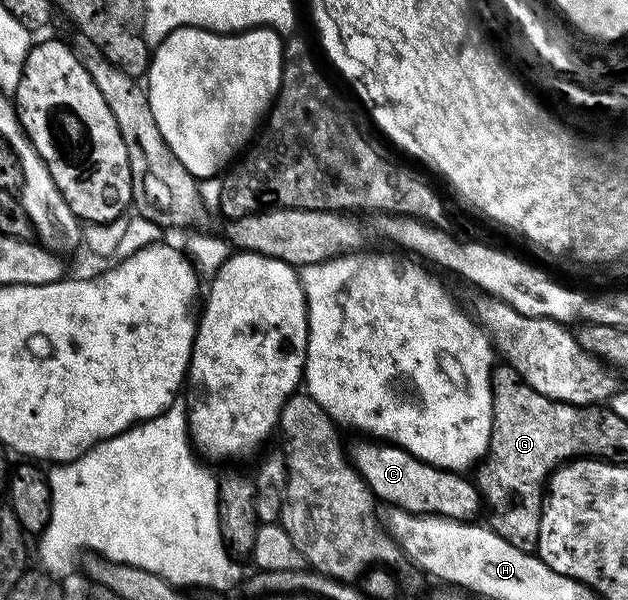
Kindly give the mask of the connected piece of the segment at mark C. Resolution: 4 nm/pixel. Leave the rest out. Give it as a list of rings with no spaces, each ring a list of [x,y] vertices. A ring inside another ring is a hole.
[[[362,439],[354,446],[349,446],[348,456],[354,470],[364,479],[364,483],[374,492],[379,502],[387,501],[387,506],[402,509],[406,513],[417,513],[423,517],[447,517],[453,521],[473,522],[478,513],[478,508],[483,508],[482,494],[478,492],[478,486],[470,481],[461,472],[453,469],[437,469],[434,465],[424,463],[416,459],[408,451],[404,451],[398,445],[379,443],[374,439]]]

